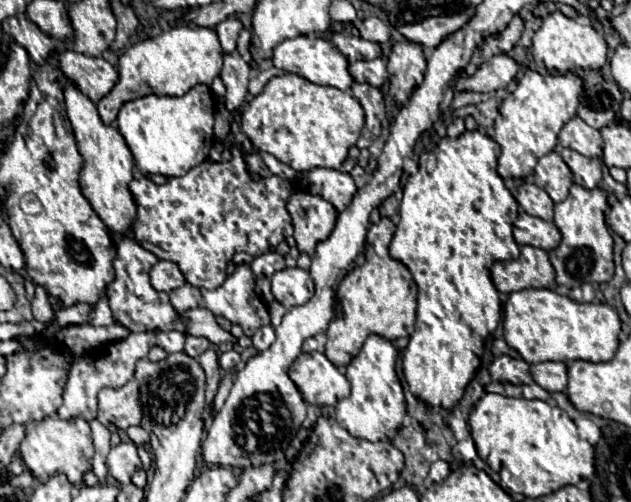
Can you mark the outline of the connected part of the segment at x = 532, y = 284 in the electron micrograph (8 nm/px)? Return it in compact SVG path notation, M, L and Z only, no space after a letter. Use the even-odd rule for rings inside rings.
M522 246L520 258L494 262L492 282L502 294L510 294L524 288L556 288L554 268L548 260L548 252L534 246Z

